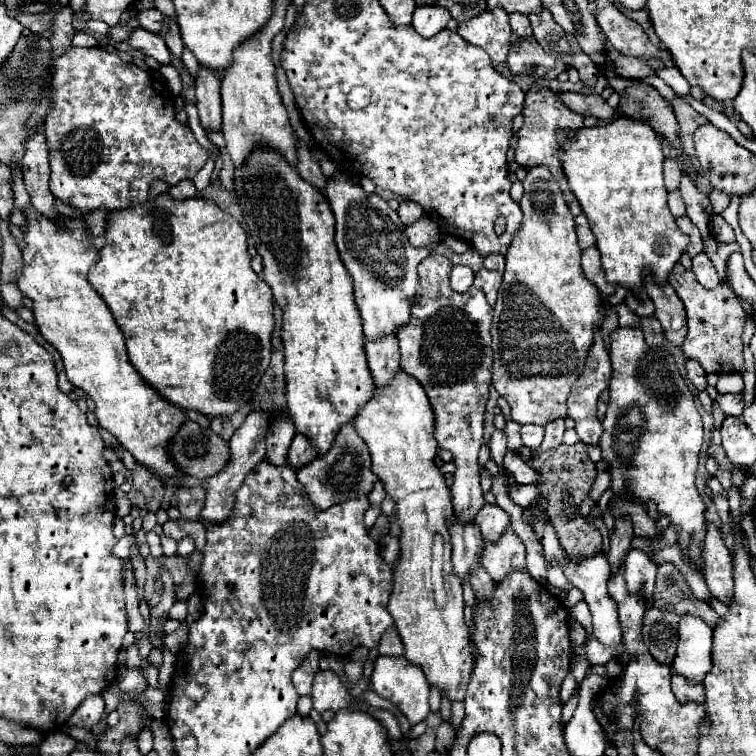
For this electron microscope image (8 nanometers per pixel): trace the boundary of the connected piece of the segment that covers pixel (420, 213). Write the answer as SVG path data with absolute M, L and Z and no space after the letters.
M401 202L397 214L399 214L399 218L401 218L401 222L405 226L411 226L411 222L415 222L417 218L425 216L425 210L419 204L415 204L415 202Z

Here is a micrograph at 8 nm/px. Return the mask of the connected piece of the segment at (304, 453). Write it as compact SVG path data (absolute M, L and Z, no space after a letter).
M295 434L289 454L287 454L287 464L293 466L295 470L303 468L307 462L313 462L317 458L315 448L311 446L311 442L307 438L303 438L303 434Z

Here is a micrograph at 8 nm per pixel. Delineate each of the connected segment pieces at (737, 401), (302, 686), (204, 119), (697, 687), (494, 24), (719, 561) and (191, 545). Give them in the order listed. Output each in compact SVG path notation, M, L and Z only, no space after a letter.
M719 394L717 396L717 404L721 406L721 410L727 416L741 416L745 402L743 402L743 394Z
M311 650L309 656L301 662L301 666L293 672L293 684L301 696L311 694L311 682L315 678L317 670L319 670L319 652Z
M201 66L195 82L195 92L197 92L199 118L205 132L221 132L219 86L221 86L221 78L215 72Z
M673 674L671 678L671 688L673 688L673 694L677 698L677 702L697 702L697 704L705 704L705 689L703 683L691 684L687 682L685 678L677 674Z
M487 10L469 22L461 22L457 34L469 44L483 48L495 64L503 64L507 60L511 48L511 26L505 10Z
M707 524L707 536L703 544L703 578L711 594L719 602L731 602L733 596L733 556L727 550L719 528Z
M185 536L185 538L181 538L181 540L179 540L177 554L179 554L181 558L189 558L189 556L193 554L193 550L195 550L195 540L193 540L191 536Z

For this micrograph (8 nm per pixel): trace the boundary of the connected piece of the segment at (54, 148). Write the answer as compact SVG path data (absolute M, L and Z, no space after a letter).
M71 46L55 60L53 70L53 110L45 118L45 138L51 160L51 192L65 204L71 204L81 214L105 208L107 212L145 202L149 184L157 178L171 186L193 178L207 162L207 150L197 144L189 126L175 120L171 90L165 82L155 80L147 70L123 62L117 54L109 54L99 46Z

